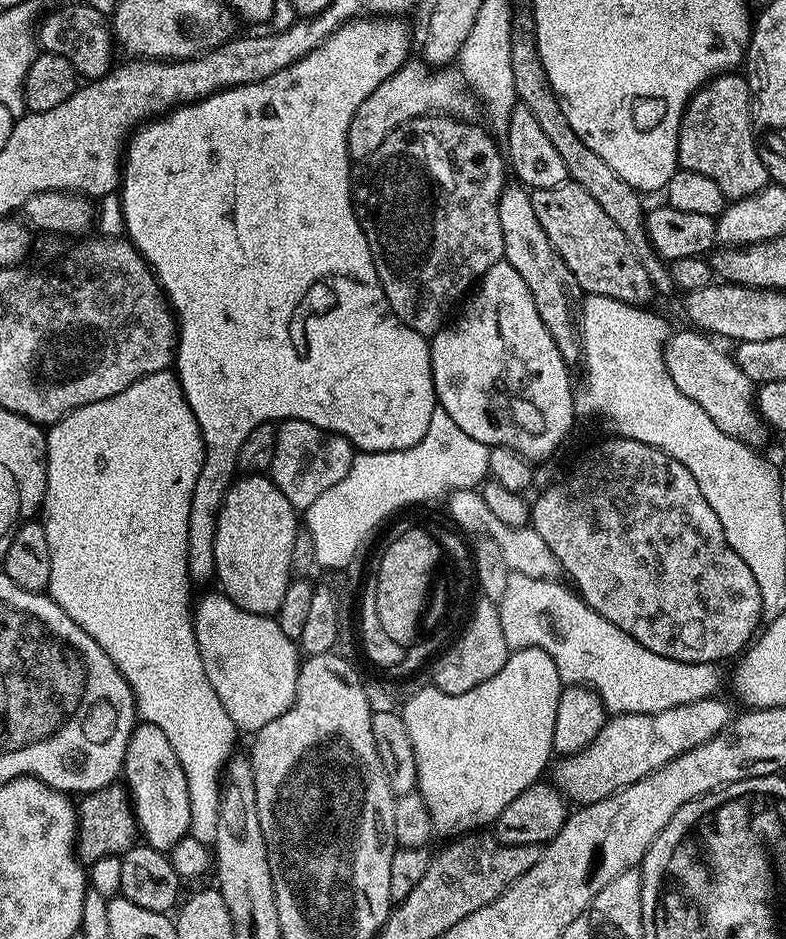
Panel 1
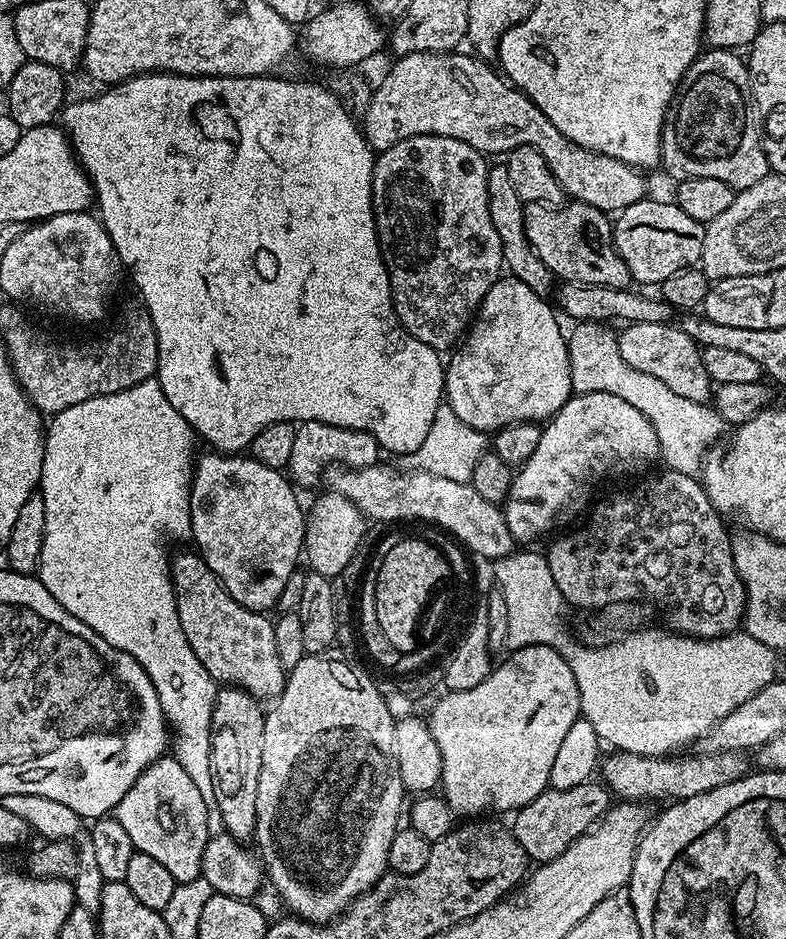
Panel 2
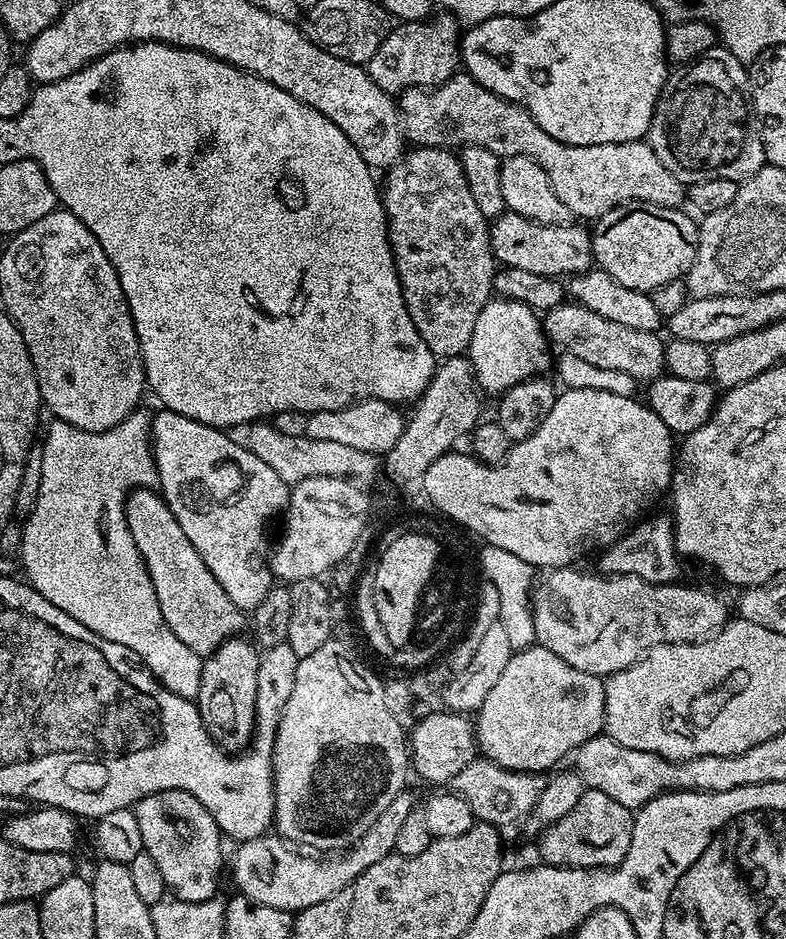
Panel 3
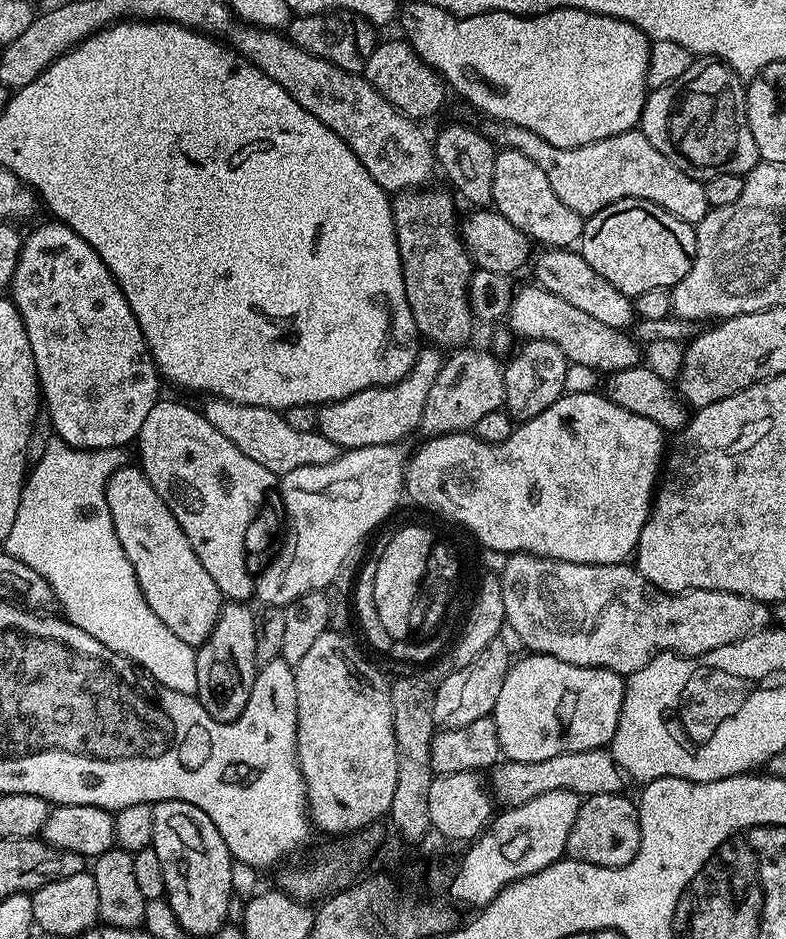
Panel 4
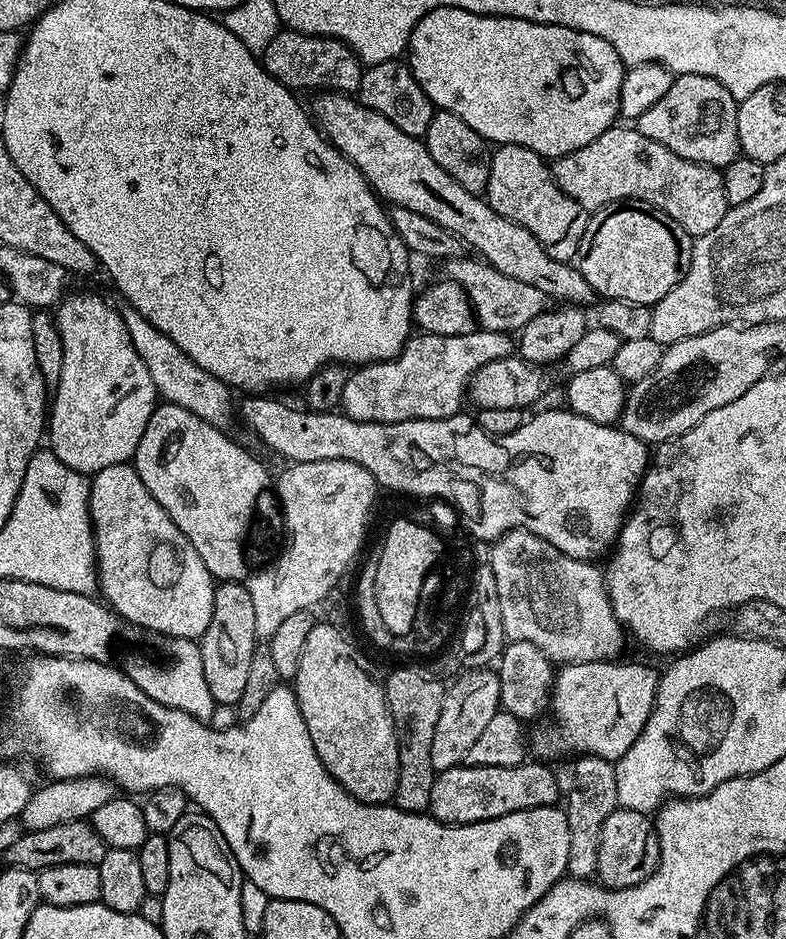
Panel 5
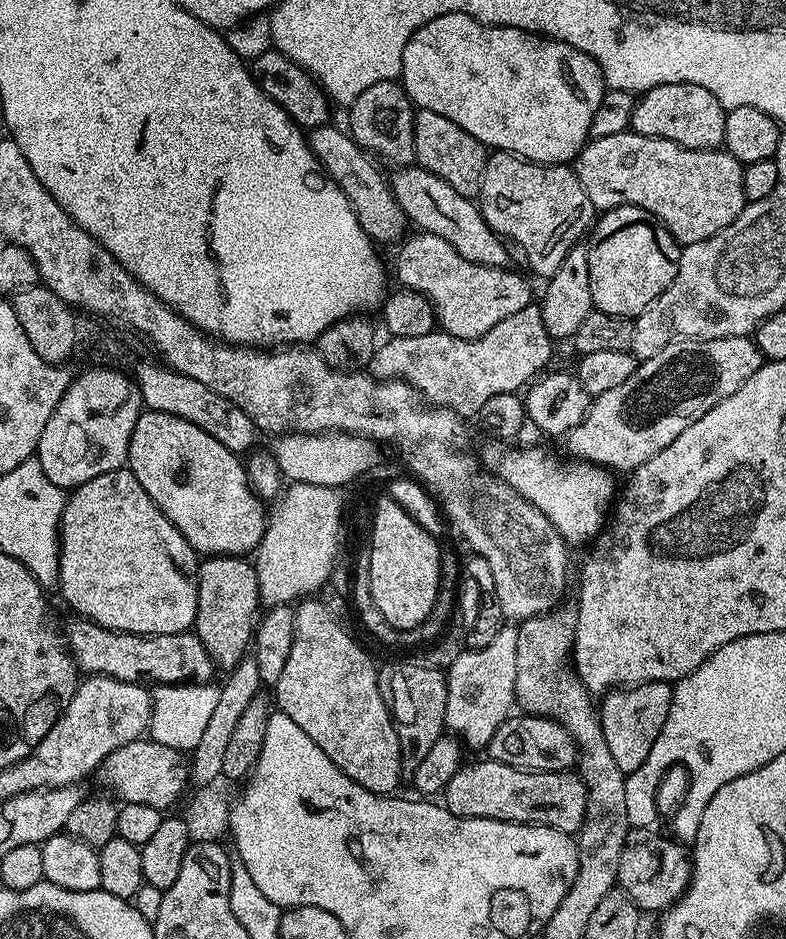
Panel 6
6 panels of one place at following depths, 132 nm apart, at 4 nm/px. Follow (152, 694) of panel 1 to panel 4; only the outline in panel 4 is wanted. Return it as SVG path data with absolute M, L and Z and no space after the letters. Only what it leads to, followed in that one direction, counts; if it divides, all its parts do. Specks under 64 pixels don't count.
M53 439L46 454L31 465L18 502L18 514L14 514L14 526L10 526L10 534L2 548L9 556L26 562L30 570L38 570L38 574L46 578L52 587L55 603L64 607L63 615L74 626L86 630L90 638L98 638L102 646L110 646L110 650L133 660L157 684L195 696L198 690L196 648L182 642L182 638L178 638L178 634L174 634L174 630L170 630L170 626L150 610L138 586L134 566L130 566L126 550L122 550L122 542L110 518L106 486L114 470L125 467L124 454L124 448L75 448L65 440Z

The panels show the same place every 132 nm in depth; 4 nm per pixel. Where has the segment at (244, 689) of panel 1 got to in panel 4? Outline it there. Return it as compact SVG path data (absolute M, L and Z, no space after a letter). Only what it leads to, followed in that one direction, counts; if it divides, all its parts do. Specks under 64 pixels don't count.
M125 466L114 470L110 482L106 486L106 502L110 506L110 518L114 522L114 530L122 542L122 550L126 550L126 558L130 558L130 566L134 566L134 574L138 578L138 586L154 614L182 638L182 642L199 646L214 630L216 619L222 607L222 597L218 586L214 586L214 578L206 574L202 562L198 562L198 554L194 554L194 546L186 538L182 526L174 518L154 486L144 477L139 467Z

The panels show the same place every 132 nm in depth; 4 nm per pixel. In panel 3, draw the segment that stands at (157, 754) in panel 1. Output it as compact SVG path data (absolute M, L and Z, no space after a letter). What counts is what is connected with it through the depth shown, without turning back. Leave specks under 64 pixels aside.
M166 788L150 794L135 804L138 830L142 830L144 851L158 862L162 878L177 900L200 902L213 899L216 892L216 875L220 872L220 840L222 833L212 815L191 796L178 788Z

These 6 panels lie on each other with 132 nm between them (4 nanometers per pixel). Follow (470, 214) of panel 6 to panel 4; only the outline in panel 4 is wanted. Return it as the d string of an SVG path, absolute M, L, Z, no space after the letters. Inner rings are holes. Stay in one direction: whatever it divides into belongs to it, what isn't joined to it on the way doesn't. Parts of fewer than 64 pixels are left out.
M243 22L234 24L232 33L226 37L227 43L258 66L258 70L274 78L274 82L278 82L278 86L282 86L282 90L293 96L306 111L314 114L318 122L334 130L334 134L354 150L358 162L366 166L370 178L374 178L385 192L399 194L429 183L432 168L434 172L434 144L430 136L420 129L423 127L417 121L403 116L393 104L386 102L363 75L342 70L302 50L279 31ZM554 248L544 250L540 257L535 257L531 265L532 272L536 275L535 283L539 287L545 288L550 294L558 294L562 302L570 302L570 306L575 306L577 310L583 310L585 314L590 314L590 318L598 318L605 326L628 330L634 324L634 304L622 290L610 286L586 258L582 258L579 251L567 248Z

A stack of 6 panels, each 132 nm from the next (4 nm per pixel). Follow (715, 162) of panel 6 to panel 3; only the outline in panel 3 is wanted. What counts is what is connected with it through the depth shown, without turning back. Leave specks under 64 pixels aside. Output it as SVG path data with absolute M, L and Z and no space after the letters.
M464 70L431 90L424 86L405 88L398 96L398 117L405 141L416 146L442 148L460 144L485 148L501 158L534 158L534 162L546 170L554 194L562 198L576 218L599 218L621 204L633 202L680 208L686 200L685 185L662 166L651 144L644 140L590 146L563 144L558 138L550 138L523 104L492 92Z

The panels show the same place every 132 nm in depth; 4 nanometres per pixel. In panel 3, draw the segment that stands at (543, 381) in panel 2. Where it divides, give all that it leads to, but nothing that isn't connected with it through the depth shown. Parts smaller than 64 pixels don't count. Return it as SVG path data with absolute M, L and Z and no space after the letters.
M493 298L478 314L474 334L468 343L466 359L475 383L488 392L503 394L516 384L539 377L548 368L550 341L542 327L542 320L523 300Z

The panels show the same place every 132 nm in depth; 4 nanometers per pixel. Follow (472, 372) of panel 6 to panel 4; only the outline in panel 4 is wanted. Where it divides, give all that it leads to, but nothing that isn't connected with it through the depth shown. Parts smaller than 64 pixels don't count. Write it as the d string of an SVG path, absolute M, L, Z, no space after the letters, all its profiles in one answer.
M421 347L411 372L403 380L384 388L367 388L358 394L350 394L345 400L323 405L318 411L318 431L341 450L400 444L403 436L419 429L426 398L430 398L430 386L434 386L434 378L438 378L445 359L445 353L439 347Z

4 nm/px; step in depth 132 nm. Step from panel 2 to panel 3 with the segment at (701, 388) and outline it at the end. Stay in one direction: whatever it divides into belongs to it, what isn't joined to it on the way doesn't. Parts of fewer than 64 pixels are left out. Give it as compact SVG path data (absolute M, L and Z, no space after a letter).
M566 302L557 308L547 309L542 327L553 345L561 344L561 349L572 352L592 366L630 374L637 382L651 382L665 371L666 344L663 339L659 340L661 337L657 333L630 330L630 326L610 322L610 318L602 318L602 314L577 302Z

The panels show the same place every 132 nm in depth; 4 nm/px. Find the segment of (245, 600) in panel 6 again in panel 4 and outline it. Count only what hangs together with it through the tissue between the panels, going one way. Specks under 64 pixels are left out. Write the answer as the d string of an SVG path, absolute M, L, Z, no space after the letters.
M228 602L221 607L214 630L206 638L204 644L196 648L196 673L198 674L198 690L196 699L214 718L223 724L231 724L246 710L246 702L252 693L256 681L258 665L254 654L254 630L256 629L256 612L248 609L244 602Z

